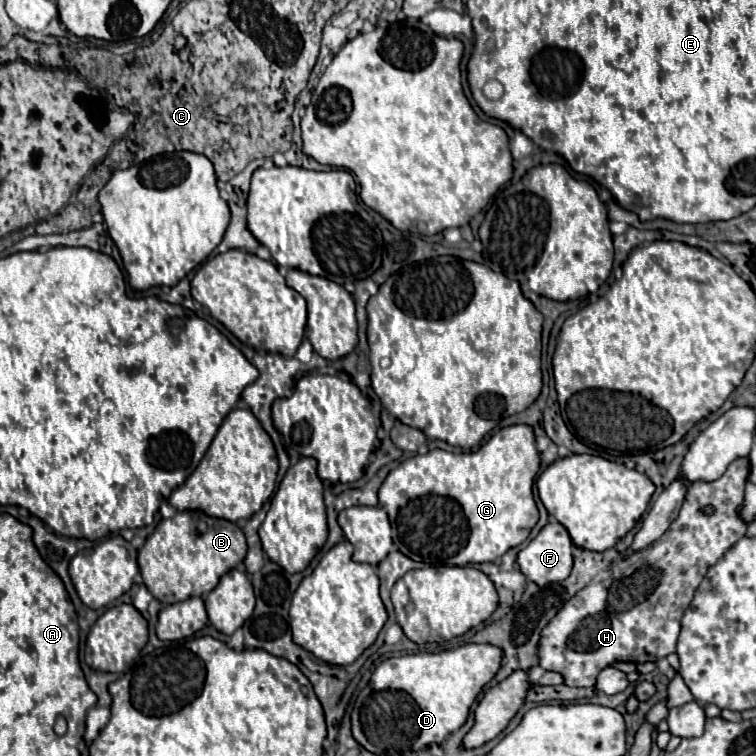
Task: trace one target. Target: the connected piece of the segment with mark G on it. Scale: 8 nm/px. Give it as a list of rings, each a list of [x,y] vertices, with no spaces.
[[[514,424],[498,430],[476,452],[446,452],[440,448],[428,454],[416,454],[400,462],[380,486],[380,508],[388,512],[392,540],[402,554],[430,566],[466,566],[494,562],[506,550],[522,544],[538,522],[534,502],[534,478],[540,470],[540,454],[534,442],[534,430],[528,424]]]

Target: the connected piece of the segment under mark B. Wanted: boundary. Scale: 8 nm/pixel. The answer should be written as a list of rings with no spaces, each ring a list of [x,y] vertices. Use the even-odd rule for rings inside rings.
[[[186,510],[156,526],[138,552],[138,566],[150,594],[162,604],[176,604],[190,596],[208,594],[226,572],[244,560],[246,550],[246,538],[234,522]]]

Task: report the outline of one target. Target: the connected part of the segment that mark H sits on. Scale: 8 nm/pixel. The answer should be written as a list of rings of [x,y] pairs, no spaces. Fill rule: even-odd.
[[[748,458],[734,460],[726,474],[714,480],[714,484],[694,484],[694,488],[688,488],[678,518],[656,542],[646,546],[642,552],[632,554],[630,558],[614,562],[610,578],[600,584],[590,584],[582,588],[582,592],[578,592],[570,602],[566,602],[566,606],[550,620],[550,624],[542,630],[538,642],[538,664],[544,670],[562,674],[566,686],[594,686],[598,672],[614,660],[640,664],[672,654],[676,650],[676,640],[680,634],[680,618],[690,606],[692,596],[698,584],[702,582],[706,570],[716,564],[718,558],[730,546],[734,546],[746,532],[746,522],[738,518],[736,508],[742,504],[748,470]],[[706,504],[714,508],[712,516],[700,512],[700,508]]]

